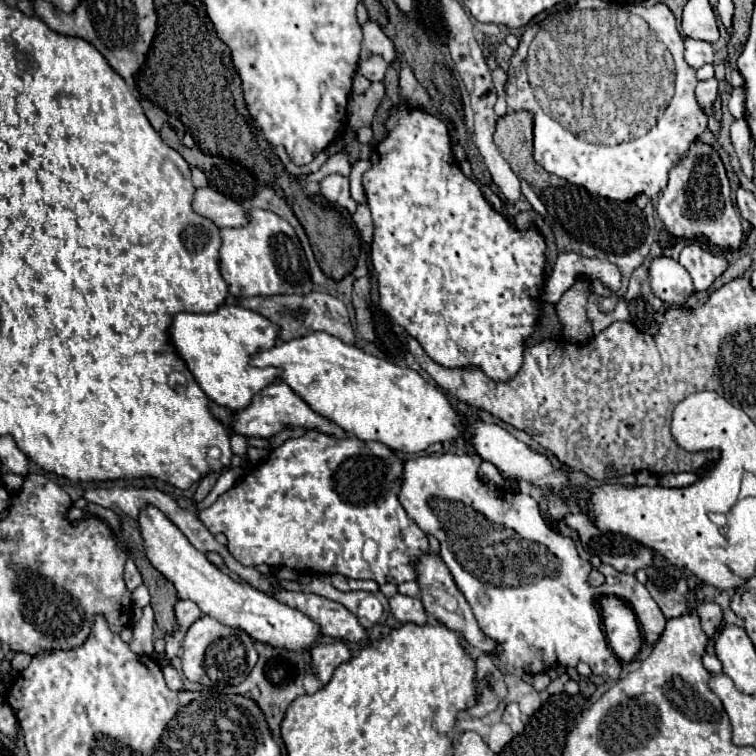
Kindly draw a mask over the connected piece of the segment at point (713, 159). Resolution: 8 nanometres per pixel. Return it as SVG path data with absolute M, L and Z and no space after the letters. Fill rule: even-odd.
M695 141L669 171L669 183L657 201L657 215L675 237L703 237L709 245L723 251L737 251L743 243L743 229L733 207L725 165L719 153L701 141Z

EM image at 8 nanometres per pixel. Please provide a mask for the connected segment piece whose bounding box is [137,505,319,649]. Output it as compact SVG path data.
M145 505L139 513L139 531L145 545L145 555L151 565L175 585L177 595L181 599L189 599L199 605L201 613L215 617L219 623L235 629L243 629L257 641L265 641L269 645L277 645L283 649L307 649L313 645L319 627L305 617L301 611L291 609L271 595L257 591L249 585L235 583L223 571L219 571L205 553L193 549L189 539L179 531L179 527L169 521L169 517L153 505Z

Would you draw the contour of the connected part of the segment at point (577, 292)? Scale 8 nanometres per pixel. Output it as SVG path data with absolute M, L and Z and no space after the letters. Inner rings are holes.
M577 279L577 283L563 293L559 303L555 305L557 317L563 325L563 337L567 341L587 344L594 337L593 329L586 312L586 303L589 293L585 289L587 281Z

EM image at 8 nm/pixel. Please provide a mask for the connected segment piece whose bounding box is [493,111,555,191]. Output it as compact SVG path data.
M513 111L499 117L493 139L513 173L517 173L519 179L525 179L533 191L545 191L551 183L555 183L553 175L535 163L531 155L533 115L529 111Z

